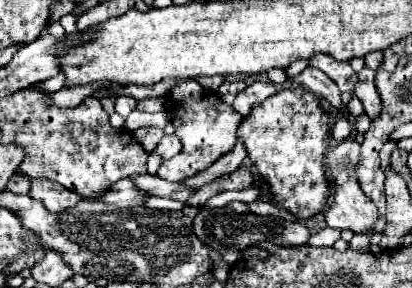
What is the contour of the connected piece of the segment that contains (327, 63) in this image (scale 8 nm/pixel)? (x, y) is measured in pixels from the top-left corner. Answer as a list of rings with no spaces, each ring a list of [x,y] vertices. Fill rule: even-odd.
[[[317,54],[317,58],[309,60],[309,66],[325,72],[339,86],[341,92],[353,92],[353,88],[357,84],[357,74],[349,66],[349,62],[337,62],[337,60],[329,58],[327,54],[325,56]]]

